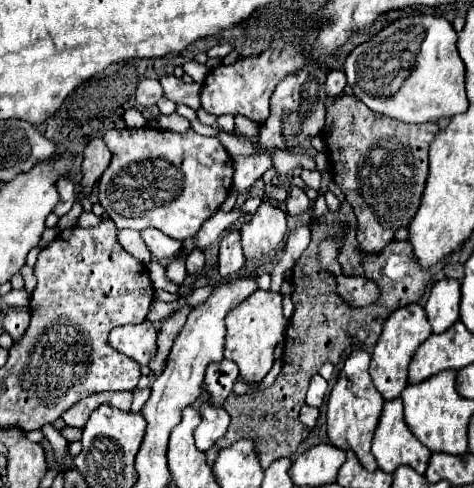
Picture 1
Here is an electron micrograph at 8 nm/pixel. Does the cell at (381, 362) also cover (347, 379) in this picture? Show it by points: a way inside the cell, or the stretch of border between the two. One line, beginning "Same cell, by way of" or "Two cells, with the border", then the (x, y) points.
Two cells, with the border (370, 352), (371, 362), (369, 367), (369, 373), (372, 377), (372, 382), (374, 383), (376, 390), (380, 392), (382, 398), (384, 398), (385, 401)

